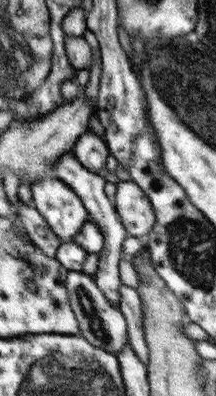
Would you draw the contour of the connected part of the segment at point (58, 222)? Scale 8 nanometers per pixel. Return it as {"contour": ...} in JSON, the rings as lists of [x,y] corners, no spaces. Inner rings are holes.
{"contour":[[[45,177],[31,185],[33,206],[62,243],[71,242],[89,220],[77,192],[64,181]]]}

